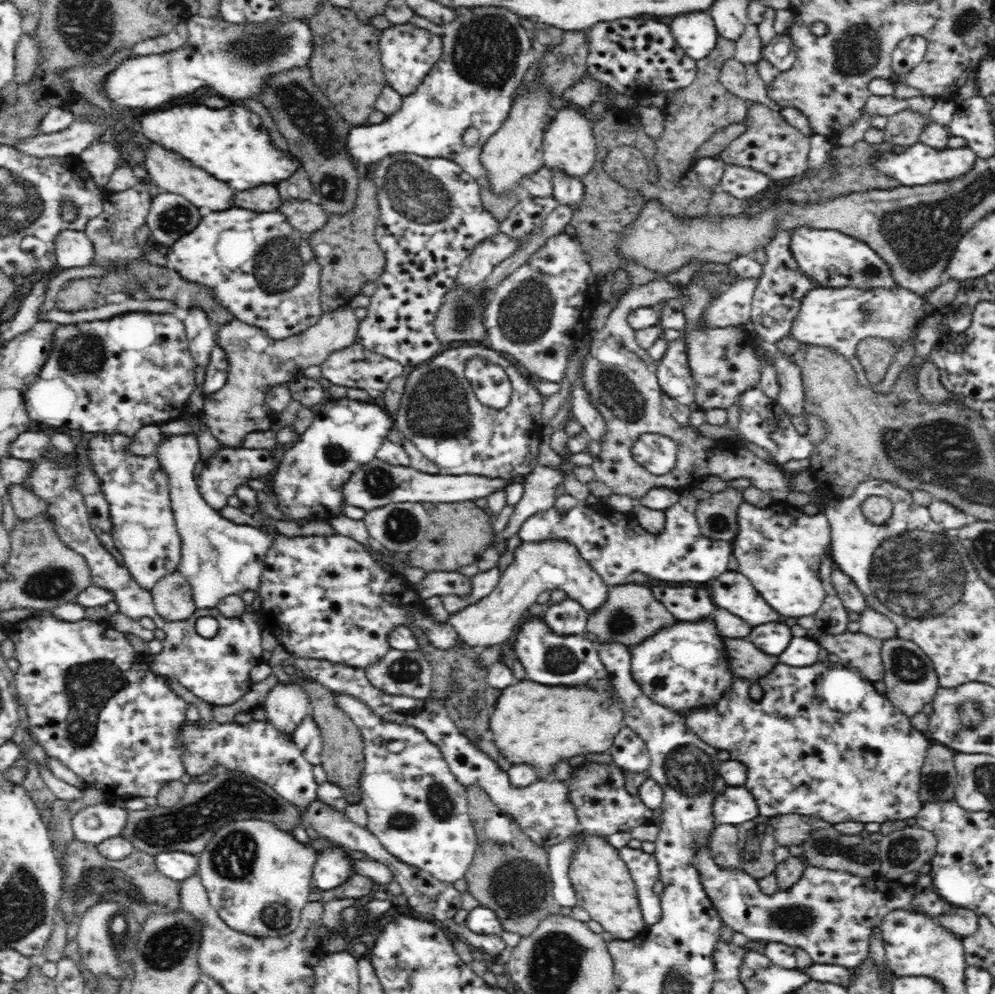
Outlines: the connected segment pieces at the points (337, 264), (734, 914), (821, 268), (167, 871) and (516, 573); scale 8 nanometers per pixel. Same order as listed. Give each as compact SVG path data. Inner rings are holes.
M363 175L359 182L356 203L352 212L334 215L328 214L328 220L320 231L313 232L310 236L309 247L316 257L320 269L321 302L323 311L333 312L344 304L360 290L362 284L354 284L358 280L375 281L384 272L387 264L386 253L380 248L377 240L377 227L380 219L380 200L376 199L379 188L374 186L368 175Z
M711 836L693 852L691 864L696 868L700 876L700 884L704 885L704 892L708 893L708 898L712 901L714 908L720 915L723 924L735 932L742 932L749 940L762 940L762 942L784 943L792 948L802 948L813 960L814 963L825 965L844 966L854 969L855 966L862 965L868 958L868 944L872 936L874 926L882 926L884 916L891 910L918 910L926 915L930 915L937 921L939 926L952 931L958 935L960 940L970 936L978 930L978 914L972 910L956 907L948 901L940 898L934 890L930 889L920 892L918 896L914 894L914 886L904 886L899 879L894 881L884 881L881 876L875 874L866 878L854 876L843 870L828 870L817 866L807 866L798 882L793 883L786 890L778 890L774 894L766 894L759 887L759 881L747 871L738 867L722 867L715 862L714 855L711 854Z
M797 226L791 232L789 248L800 272L820 287L830 289L854 287L865 291L896 288L897 283L891 273L891 267L882 255L876 254L868 244L838 230Z
M180 851L157 854L155 863L162 874L177 881L196 876L199 870L199 860L194 857L194 854Z
M550 536L539 541L521 542L514 554L514 562L504 570L496 588L488 596L448 616L448 623L457 634L463 636L464 643L470 643L479 651L499 646L508 640L520 618L524 618L524 612L536 603L542 590L560 588L568 598L578 601L588 613L596 610L608 598L610 587L593 572L588 561L580 556L575 543L564 537Z

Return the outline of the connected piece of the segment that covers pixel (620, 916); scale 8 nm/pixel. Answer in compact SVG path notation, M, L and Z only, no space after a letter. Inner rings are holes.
M575 832L575 844L568 874L574 889L577 906L588 912L595 925L610 932L615 939L628 940L646 930L637 897L637 888L619 850L610 846L606 837Z

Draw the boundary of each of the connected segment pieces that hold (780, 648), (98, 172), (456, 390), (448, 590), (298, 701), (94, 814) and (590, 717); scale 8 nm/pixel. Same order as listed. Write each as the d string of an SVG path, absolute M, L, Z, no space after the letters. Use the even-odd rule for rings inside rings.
M764 624L752 630L752 634L748 636L750 642L754 642L762 652L766 654L782 654L788 646L788 642L792 640L792 632L786 624Z
M98 141L90 144L80 154L83 167L92 176L95 184L104 188L110 181L116 166L120 164L120 152L112 148L112 144Z
M477 344L451 348L438 353L434 358L424 361L414 367L407 376L405 391L395 417L395 426L404 437L408 438L417 450L438 468L440 474L488 477L489 480L498 479L512 482L530 474L538 465L538 453L542 439L542 404L545 397L536 388L532 387L529 377L521 367L510 357L497 352L492 348ZM480 357L494 365L502 367L509 376L513 393L508 406L502 410L484 406L473 393L466 378L464 369L466 362L472 358Z
M456 571L426 573L420 583L412 585L424 600L445 594L462 596L470 594L471 591L470 577L456 573Z
M298 683L274 686L262 705L266 711L266 721L288 733L296 730L310 714L309 696Z
M104 801L86 806L72 816L74 837L90 845L99 845L106 839L120 837L127 821L127 811Z
M520 681L516 686L502 689L495 706L490 711L488 732L499 752L502 752L512 764L532 764L540 780L552 776L552 766L562 762L570 756L578 756L584 752L604 752L612 746L615 736L625 725L623 723L624 710L616 710L612 702L604 702L600 694L588 694L588 690L552 690L552 686L540 686L536 682Z

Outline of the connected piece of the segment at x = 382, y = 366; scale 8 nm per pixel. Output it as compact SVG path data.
M354 344L350 348L340 349L332 353L321 365L321 376L336 386L346 386L365 390L371 397L378 400L388 388L389 382L404 372L404 365L390 360L381 354Z

